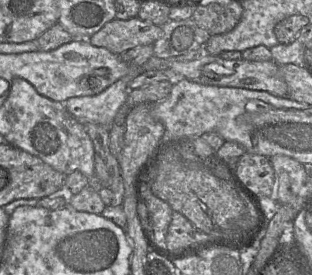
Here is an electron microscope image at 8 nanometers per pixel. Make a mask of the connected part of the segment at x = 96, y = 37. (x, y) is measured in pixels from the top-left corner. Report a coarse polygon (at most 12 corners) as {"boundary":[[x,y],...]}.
{"boundary":[[114,19],[88,38],[120,55],[153,44],[162,26]]}

